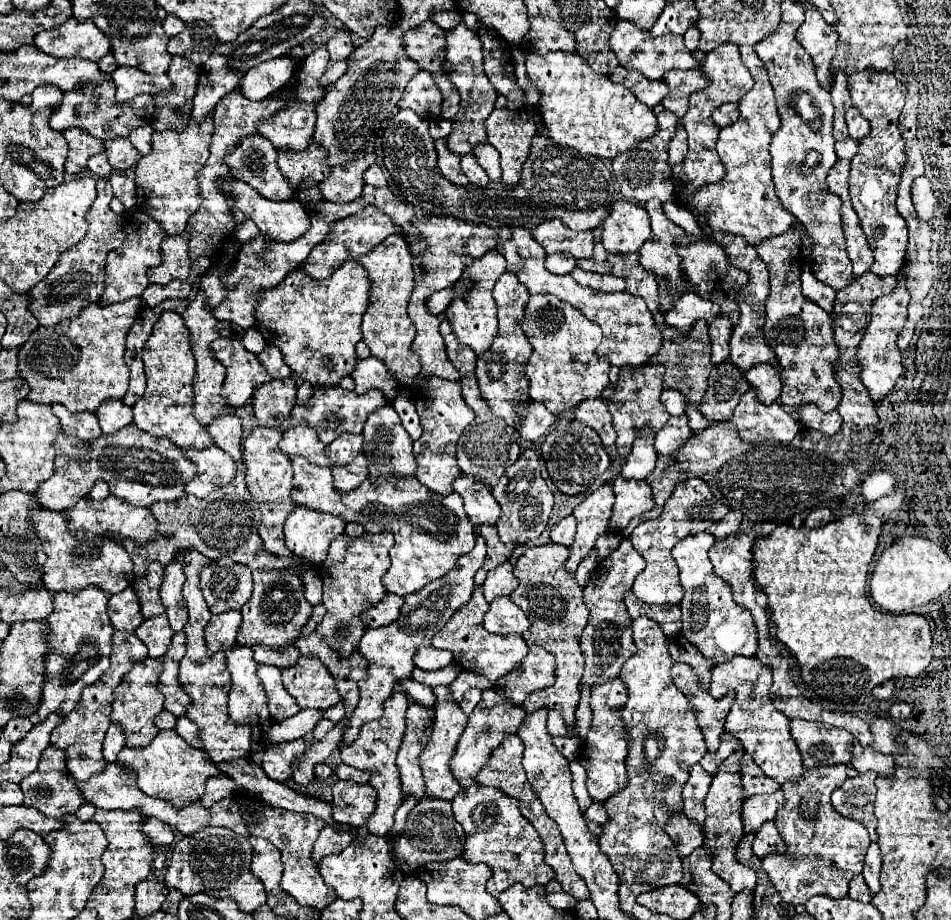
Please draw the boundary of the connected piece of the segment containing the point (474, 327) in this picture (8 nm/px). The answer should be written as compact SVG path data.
M489 250L489 254L485 254L483 258L473 260L461 274L461 278L469 278L471 286L463 294L459 294L445 310L445 316L451 322L453 334L457 336L457 340L465 346L471 346L477 352L477 356L481 356L485 350L489 350L489 346L493 344L493 338L497 336L495 300L491 296L491 290L503 272L505 272L505 258L497 250Z

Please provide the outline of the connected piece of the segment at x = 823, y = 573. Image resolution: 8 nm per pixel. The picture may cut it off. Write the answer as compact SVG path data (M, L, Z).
M851 514L839 520L833 520L829 524L825 524L823 528L791 528L787 524L781 524L773 530L771 536L757 540L755 548L753 548L753 560L755 560L755 582L759 586L759 590L763 590L767 594L769 600L769 608L773 614L773 622L777 626L777 638L795 654L799 668L801 668L801 676L803 680L809 684L809 688L813 688L821 698L837 702L837 704L849 704L855 702L859 696L871 694L871 690L879 684L883 684L885 680L893 680L899 676L907 676L907 678L917 678L931 662L931 628L925 616L921 614L907 614L907 616L895 616L883 610L877 610L871 602L871 596L867 592L867 568L869 562L873 558L873 552L877 548L877 540L881 534L881 520L871 520L873 516L863 516L863 514Z

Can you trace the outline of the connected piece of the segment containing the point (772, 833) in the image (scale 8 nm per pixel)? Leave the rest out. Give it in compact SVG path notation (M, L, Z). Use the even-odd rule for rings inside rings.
M765 822L765 826L761 826L761 830L757 830L757 834L755 834L753 854L763 858L769 852L781 852L781 850L785 850L785 842L783 842L781 834L777 832L773 822Z

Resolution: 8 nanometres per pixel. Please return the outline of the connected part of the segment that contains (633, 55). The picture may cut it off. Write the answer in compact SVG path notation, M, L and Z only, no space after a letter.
M619 20L615 24L609 44L621 66L641 70L645 74L645 78L649 78L649 80L661 80L667 70L693 70L699 66L699 62L693 58L693 54L689 50L685 50L683 36L653 38L649 32L639 30L633 22L625 22L625 20Z

